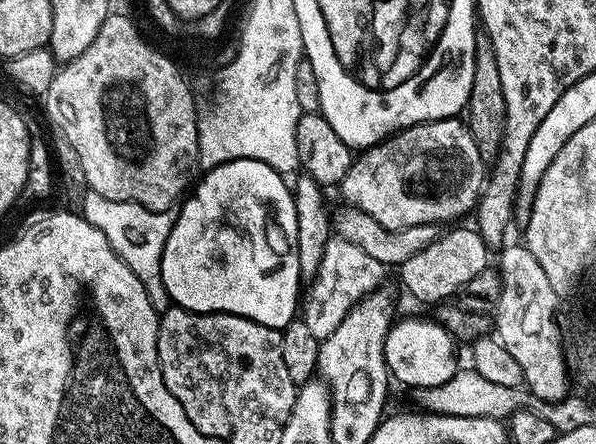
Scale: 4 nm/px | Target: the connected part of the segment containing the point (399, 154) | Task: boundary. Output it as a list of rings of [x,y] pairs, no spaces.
[[[448,117],[438,121],[424,121],[393,134],[386,141],[372,145],[358,152],[353,158],[347,175],[343,175],[339,192],[341,201],[353,205],[359,211],[371,215],[378,223],[388,229],[415,227],[419,223],[441,225],[453,221],[464,213],[472,214],[481,198],[481,190],[487,180],[487,162],[479,155],[475,145],[473,130],[457,117]]]

